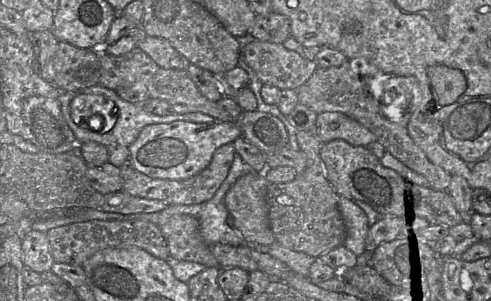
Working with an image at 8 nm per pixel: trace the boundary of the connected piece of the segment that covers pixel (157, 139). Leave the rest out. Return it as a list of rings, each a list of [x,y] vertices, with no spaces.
[[[177,120],[145,126],[130,146],[130,160],[138,172],[153,178],[182,180],[190,178],[205,169],[214,152],[224,144],[233,143],[242,136],[235,122],[212,124]]]

